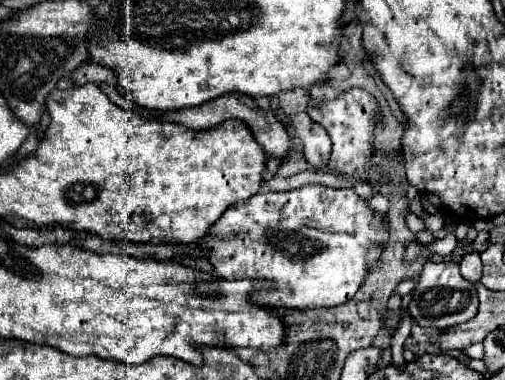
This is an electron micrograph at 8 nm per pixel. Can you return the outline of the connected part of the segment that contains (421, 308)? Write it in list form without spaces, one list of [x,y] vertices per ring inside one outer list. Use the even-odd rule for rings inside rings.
[[[426,261],[420,279],[412,291],[412,301],[408,311],[420,327],[446,329],[452,325],[466,323],[478,313],[478,303],[474,301],[474,293],[476,293],[474,283],[466,281],[460,275],[456,261],[442,261],[442,263]]]

